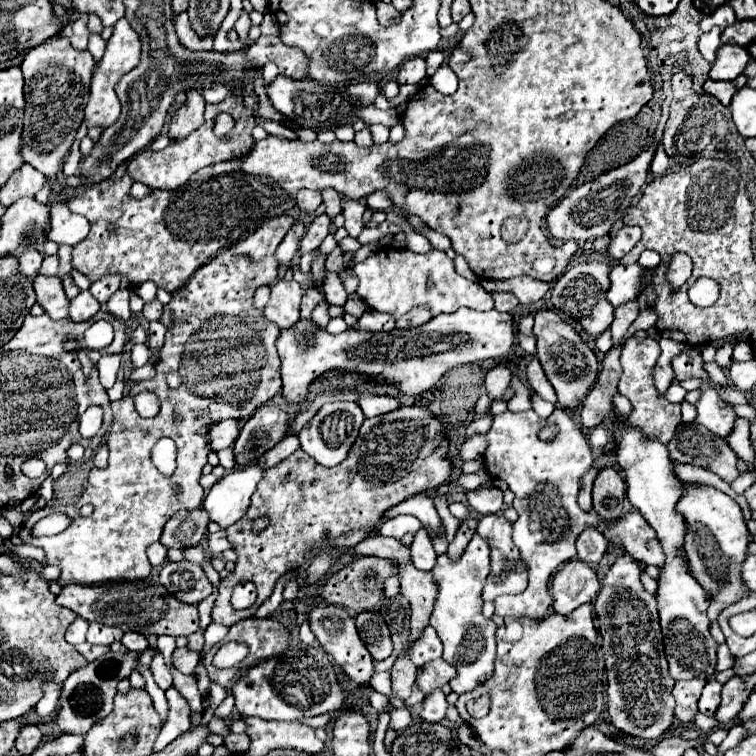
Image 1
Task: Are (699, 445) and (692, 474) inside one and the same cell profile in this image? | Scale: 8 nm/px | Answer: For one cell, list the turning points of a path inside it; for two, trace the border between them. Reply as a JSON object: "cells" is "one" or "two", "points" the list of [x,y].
{"cells":"two","points":[[673,462],[703,467],[703,469],[712,471],[714,474],[716,474],[716,476],[721,477],[723,481],[726,481],[730,484]]}

